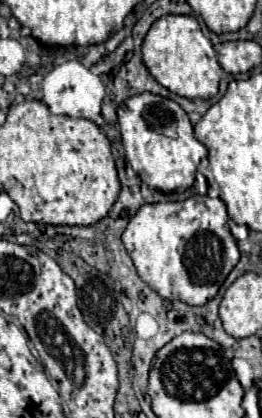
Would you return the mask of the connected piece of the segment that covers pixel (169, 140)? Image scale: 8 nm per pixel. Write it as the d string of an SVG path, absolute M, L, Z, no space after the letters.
M152 93L134 95L120 105L118 125L126 159L150 189L172 193L178 187L192 187L196 167L208 155L208 149L194 137L192 123L176 101Z

